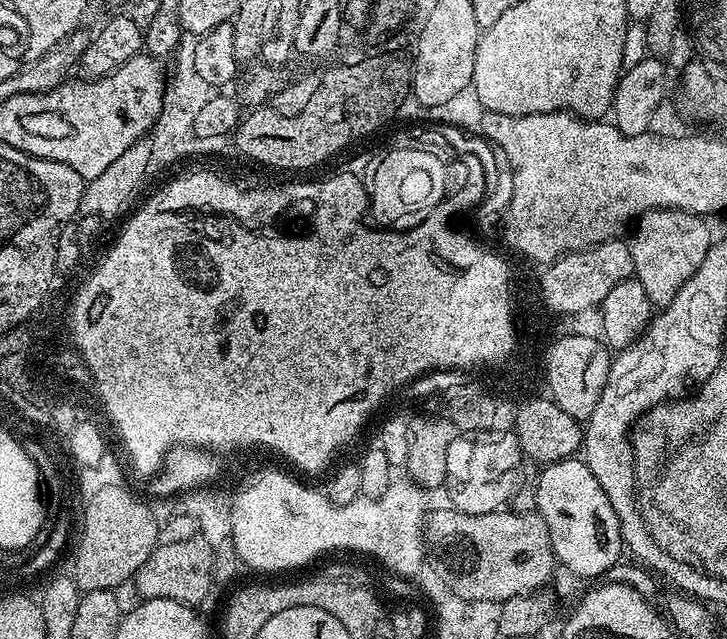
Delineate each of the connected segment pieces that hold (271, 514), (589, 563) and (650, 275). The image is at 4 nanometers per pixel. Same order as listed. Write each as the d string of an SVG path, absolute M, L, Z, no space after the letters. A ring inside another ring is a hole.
M287 471L280 476L264 476L236 508L236 535L230 538L231 551L244 568L257 568L260 572L284 572L287 568L300 568L327 552L365 552L377 556L397 577L403 572L412 572L420 561L420 511L429 505L424 498L425 489L411 479L397 479L377 500L369 496L358 497L348 504L336 504L323 491L315 492L299 484Z
M580 458L558 460L547 465L539 473L535 482L536 509L546 522L552 553L561 565L564 564L573 577L599 576L603 577L611 567L622 560L626 545L620 533L618 514L606 496L606 490L594 478L588 465Z
M657 208L644 213L635 225L636 237L630 240L634 276L642 282L642 290L646 290L654 306L670 303L680 287L688 281L684 272L684 250L698 250L700 254L702 250L708 250L704 221L705 217L695 212L683 216L675 208ZM656 220L660 220L660 240L658 230L652 226Z

